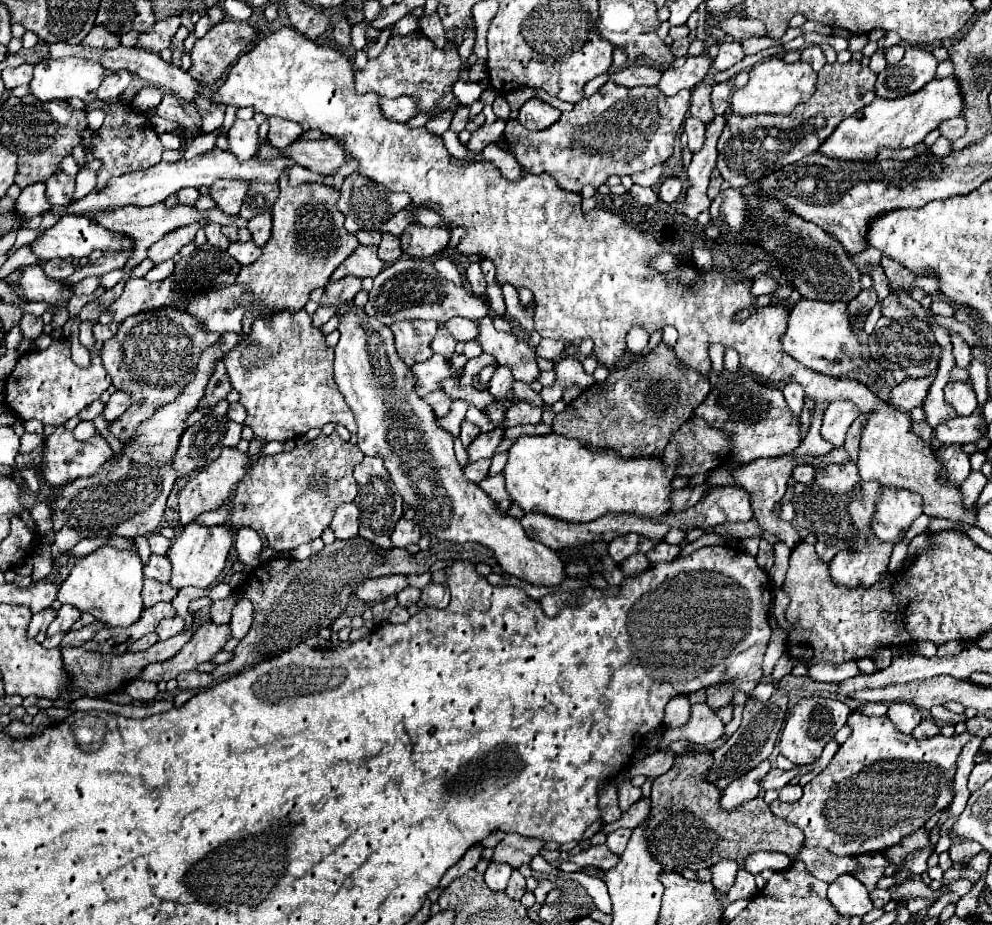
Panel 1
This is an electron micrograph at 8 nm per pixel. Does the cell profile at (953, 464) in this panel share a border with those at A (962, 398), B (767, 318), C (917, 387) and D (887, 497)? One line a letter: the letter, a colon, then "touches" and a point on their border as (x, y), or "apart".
A: apart
B: touches (943, 470)
C: apart
D: apart

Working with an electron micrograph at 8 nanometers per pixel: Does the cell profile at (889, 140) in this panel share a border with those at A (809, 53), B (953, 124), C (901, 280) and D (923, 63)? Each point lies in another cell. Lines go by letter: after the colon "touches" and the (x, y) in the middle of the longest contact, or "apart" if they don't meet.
A: apart
B: touches (948, 119)
C: apart
D: touches (907, 94)

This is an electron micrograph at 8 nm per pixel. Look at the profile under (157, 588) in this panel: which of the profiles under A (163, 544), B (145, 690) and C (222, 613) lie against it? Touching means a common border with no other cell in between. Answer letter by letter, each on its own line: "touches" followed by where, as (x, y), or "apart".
A: apart
B: apart
C: apart

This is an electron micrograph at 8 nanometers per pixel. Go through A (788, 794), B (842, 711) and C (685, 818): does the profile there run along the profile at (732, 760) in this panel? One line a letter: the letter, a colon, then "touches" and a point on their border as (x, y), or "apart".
A: apart
B: touches (781, 730)
C: touches (709, 772)

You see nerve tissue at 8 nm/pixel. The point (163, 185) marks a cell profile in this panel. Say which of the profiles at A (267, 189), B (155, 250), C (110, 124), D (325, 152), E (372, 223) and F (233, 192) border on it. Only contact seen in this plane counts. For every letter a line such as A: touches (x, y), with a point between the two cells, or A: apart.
A: touches (263, 182)
B: apart
C: touches (128, 173)
D: touches (313, 170)
E: touches (345, 178)
F: touches (229, 179)

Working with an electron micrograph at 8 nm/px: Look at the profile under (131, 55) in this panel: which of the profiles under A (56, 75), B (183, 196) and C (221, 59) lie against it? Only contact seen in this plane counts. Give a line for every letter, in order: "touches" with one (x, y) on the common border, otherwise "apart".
A: touches (82, 57)
B: apart
C: touches (194, 79)

